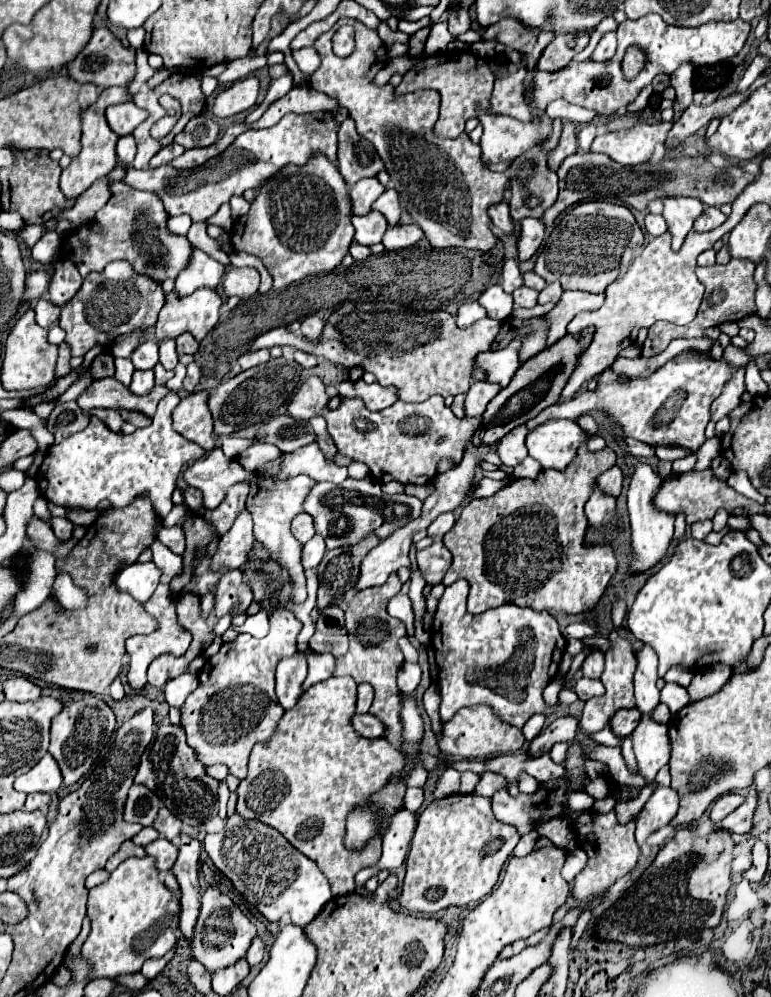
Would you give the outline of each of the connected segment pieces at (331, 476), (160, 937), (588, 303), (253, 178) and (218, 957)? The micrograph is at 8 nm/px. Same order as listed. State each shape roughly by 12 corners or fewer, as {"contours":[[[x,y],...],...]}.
{"contours":[[[316,443],[262,465],[266,477],[304,473],[336,485],[348,469],[326,461]],[[130,857],[90,889],[90,981],[176,945],[180,893]],[[564,291],[546,313],[546,347],[566,335],[566,325],[582,311],[596,311],[604,295]],[[288,113],[200,169],[128,169],[170,215],[206,221],[286,165],[338,163],[340,123]],[[216,887],[190,949],[210,973],[246,957],[256,925]]]}

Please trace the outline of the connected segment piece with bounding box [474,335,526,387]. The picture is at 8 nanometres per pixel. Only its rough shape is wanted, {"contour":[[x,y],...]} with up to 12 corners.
{"contour":[[522,339],[508,347],[478,353],[474,369],[486,373],[486,381],[510,383],[520,367]]}

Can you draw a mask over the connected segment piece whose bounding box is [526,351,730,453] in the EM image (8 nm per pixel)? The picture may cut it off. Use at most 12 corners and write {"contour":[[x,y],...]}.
{"contour":[[682,353],[650,377],[554,403],[526,427],[602,409],[626,437],[696,453],[724,359]]}

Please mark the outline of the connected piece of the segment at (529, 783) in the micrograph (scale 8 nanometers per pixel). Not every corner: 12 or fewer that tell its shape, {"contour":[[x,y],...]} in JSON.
{"contour":[[522,773],[518,787],[522,793],[534,793],[538,787],[532,775]]}

